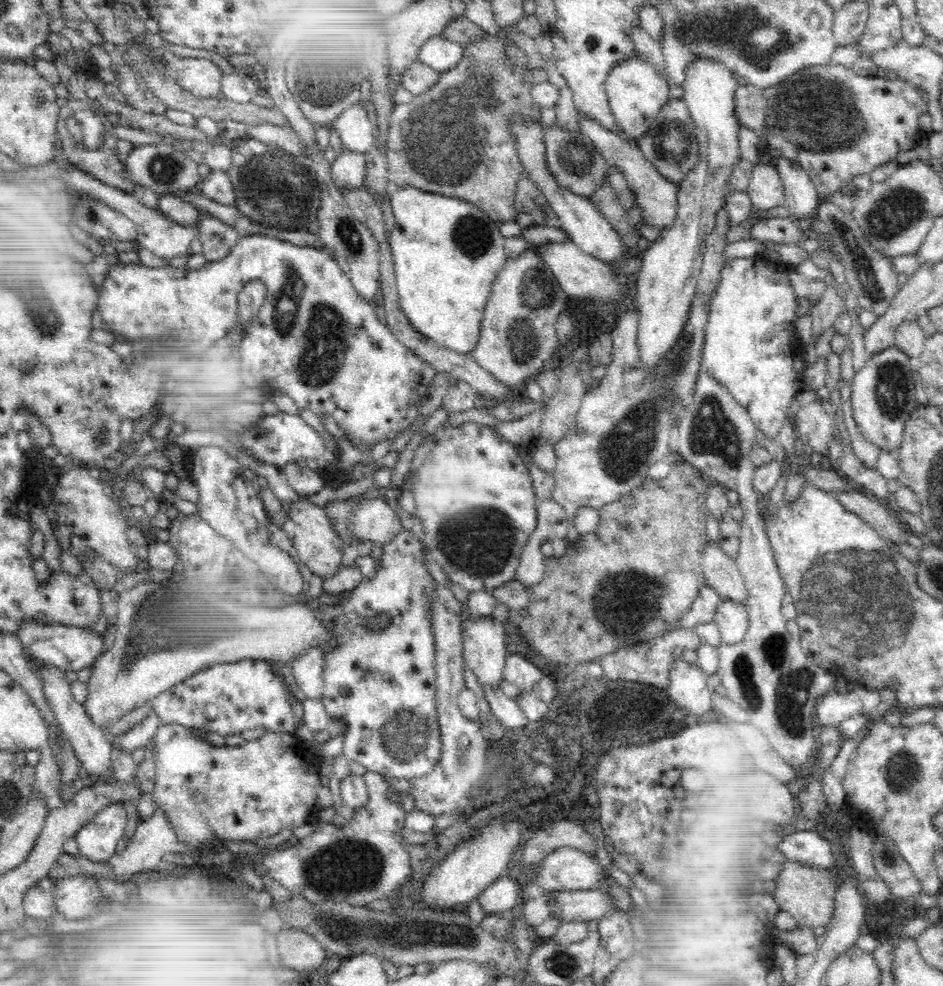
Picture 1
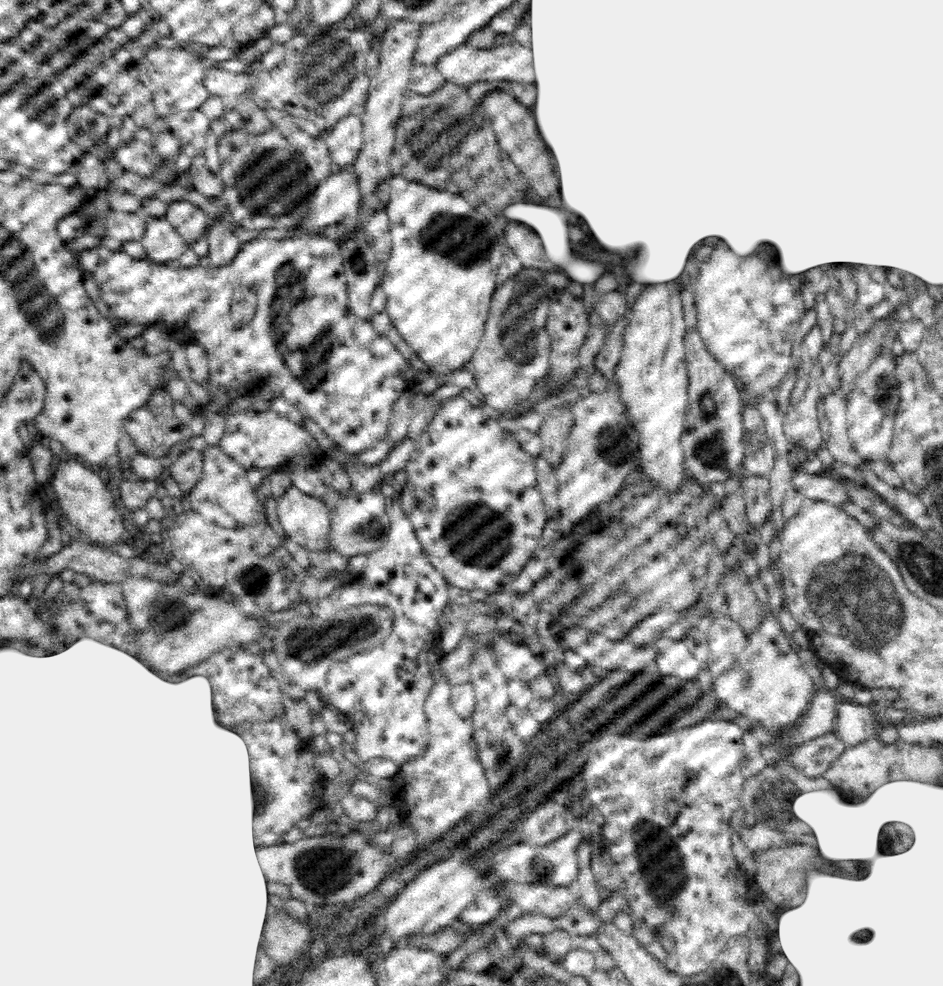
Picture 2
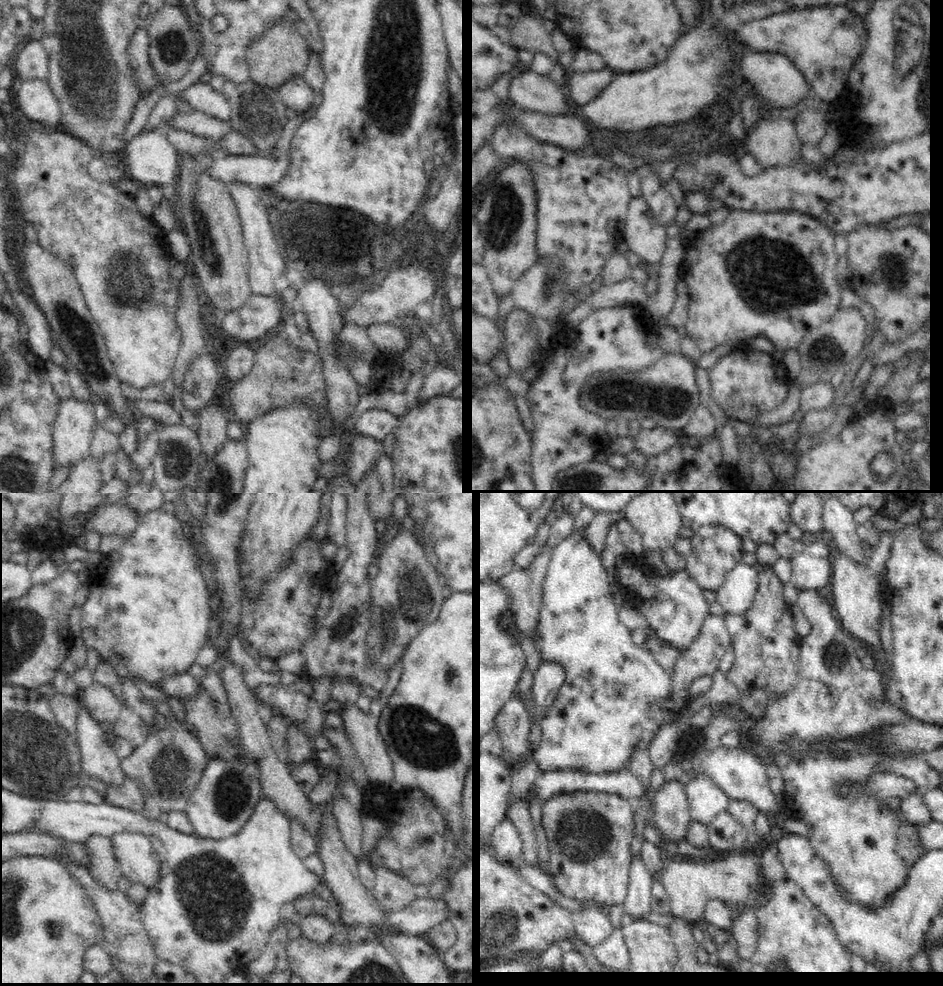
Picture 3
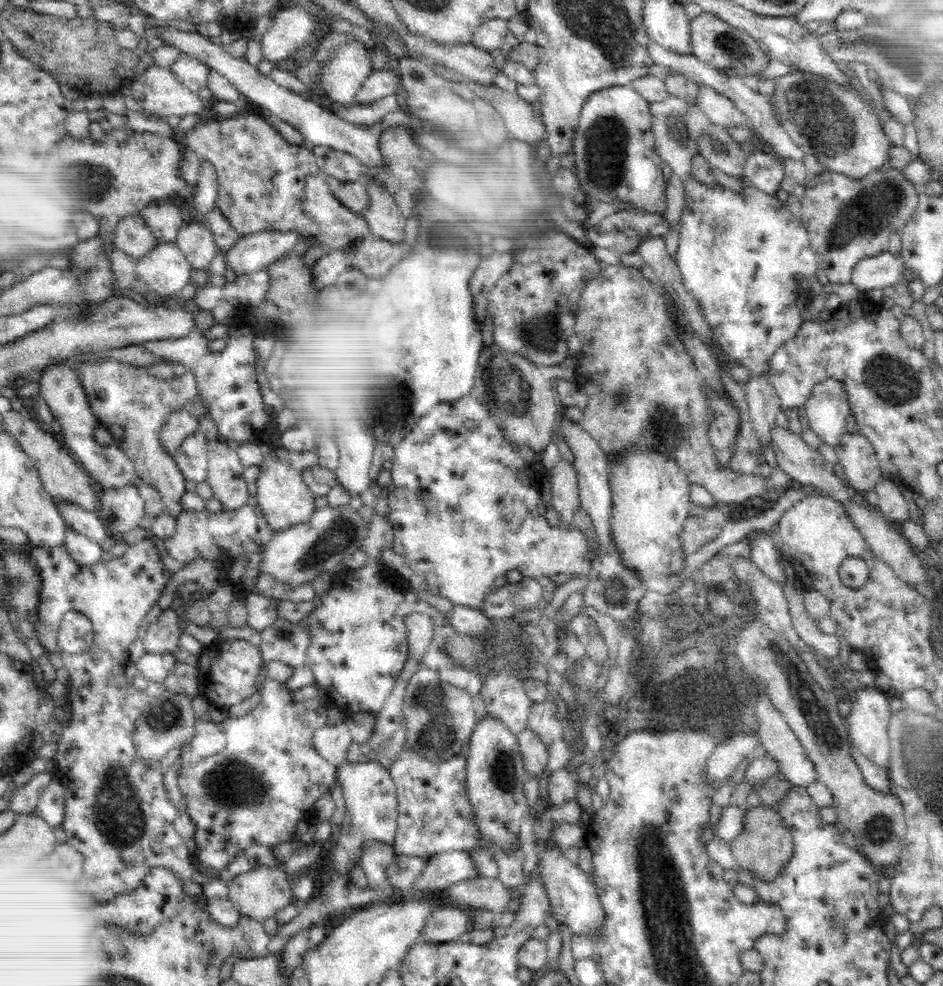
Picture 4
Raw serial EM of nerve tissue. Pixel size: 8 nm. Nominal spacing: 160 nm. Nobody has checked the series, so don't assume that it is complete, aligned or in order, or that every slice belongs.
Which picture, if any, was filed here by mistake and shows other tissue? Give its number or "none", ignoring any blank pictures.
none

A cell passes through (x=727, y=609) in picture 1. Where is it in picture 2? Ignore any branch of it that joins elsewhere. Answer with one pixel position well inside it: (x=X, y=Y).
(x=726, y=639)

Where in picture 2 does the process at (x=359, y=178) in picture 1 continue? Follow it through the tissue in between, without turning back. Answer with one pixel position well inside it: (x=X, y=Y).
(x=336, y=199)

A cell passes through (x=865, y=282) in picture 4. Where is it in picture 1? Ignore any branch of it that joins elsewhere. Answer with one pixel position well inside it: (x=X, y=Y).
(x=939, y=244)

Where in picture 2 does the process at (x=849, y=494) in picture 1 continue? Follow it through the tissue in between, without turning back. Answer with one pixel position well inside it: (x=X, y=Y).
(x=833, y=490)

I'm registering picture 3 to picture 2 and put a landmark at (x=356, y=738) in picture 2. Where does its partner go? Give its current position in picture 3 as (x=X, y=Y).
(x=639, y=288)

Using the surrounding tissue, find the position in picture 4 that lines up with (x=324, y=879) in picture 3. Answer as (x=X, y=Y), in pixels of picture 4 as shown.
(x=502, y=77)

